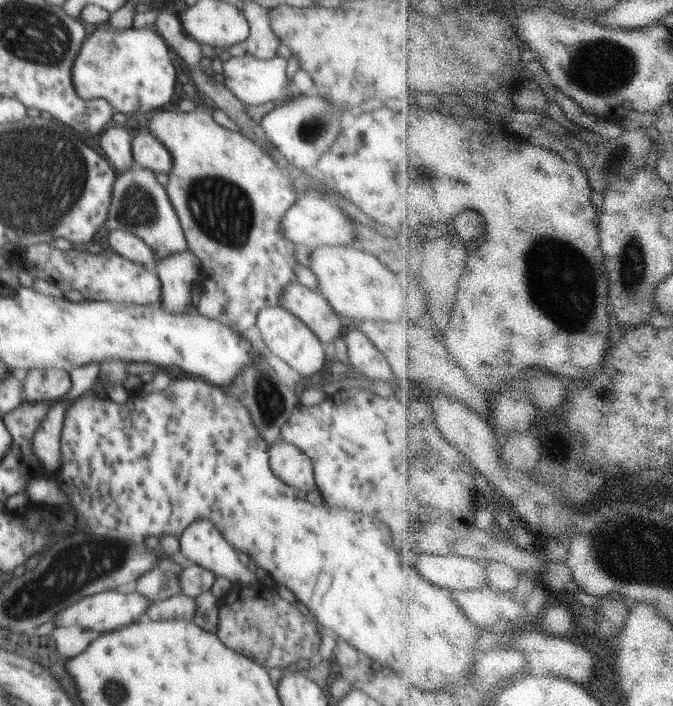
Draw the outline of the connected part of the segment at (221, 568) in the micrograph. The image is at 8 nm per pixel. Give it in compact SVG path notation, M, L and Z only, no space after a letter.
M198 520L192 522L184 534L180 536L180 558L187 564L194 564L212 572L215 577L224 576L228 578L234 585L246 587L248 584L255 584L261 580L256 578L256 572L252 572L246 564L240 562L238 558L238 550L224 538L224 534L220 534L218 526L212 526L210 520Z

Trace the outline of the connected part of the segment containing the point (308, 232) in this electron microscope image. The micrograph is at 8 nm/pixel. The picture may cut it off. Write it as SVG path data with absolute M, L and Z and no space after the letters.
M315 194L301 195L300 200L286 212L281 221L283 234L295 245L309 247L344 247L352 246L356 238L354 220L334 204L334 201L323 199Z

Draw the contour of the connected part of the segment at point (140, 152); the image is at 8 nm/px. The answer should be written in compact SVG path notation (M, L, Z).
M142 130L138 136L133 138L134 162L154 173L170 173L173 168L173 155L166 149L162 141L146 131Z

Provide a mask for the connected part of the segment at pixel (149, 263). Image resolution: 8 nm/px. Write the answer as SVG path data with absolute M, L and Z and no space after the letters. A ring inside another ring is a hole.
M111 229L109 232L108 242L117 254L146 268L154 267L157 257L150 245L123 229Z

